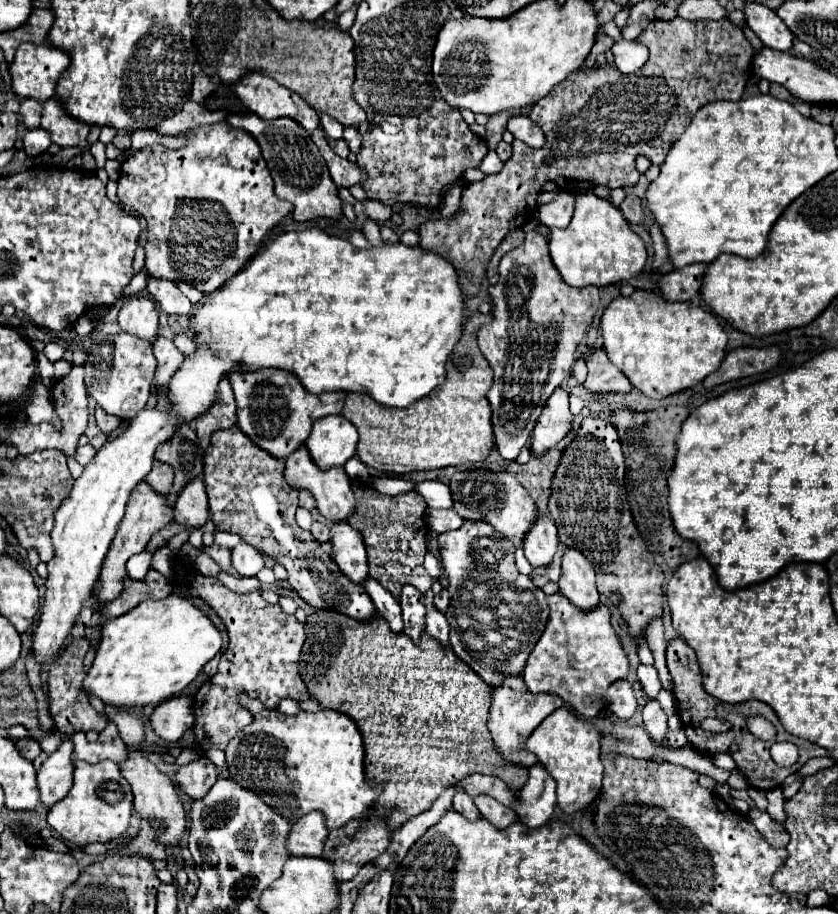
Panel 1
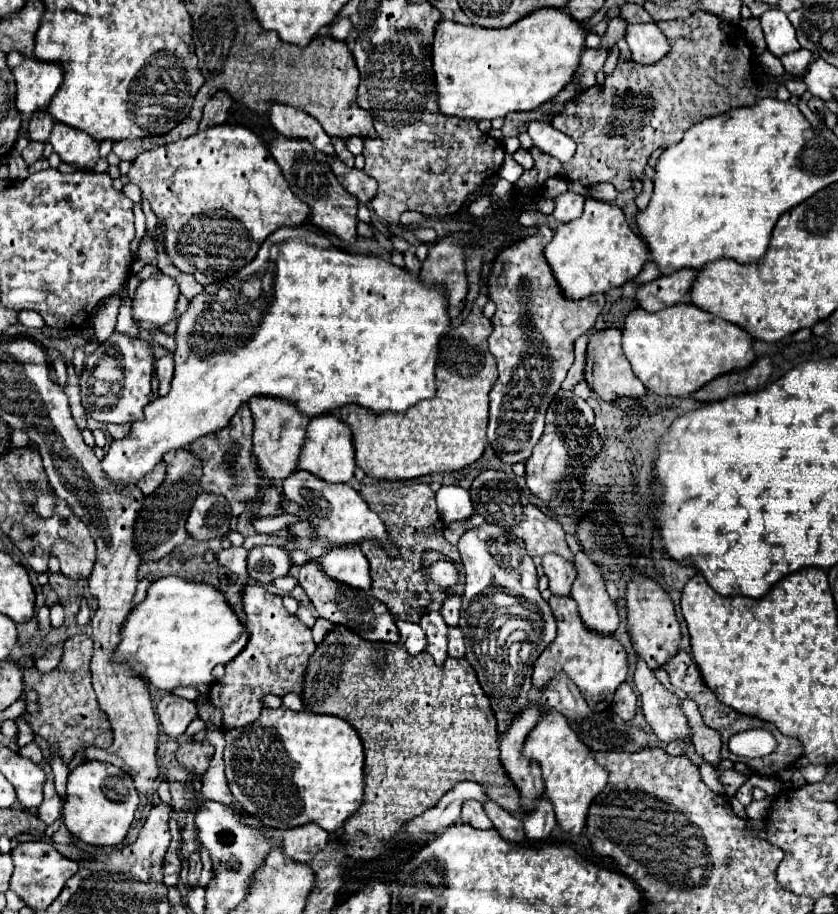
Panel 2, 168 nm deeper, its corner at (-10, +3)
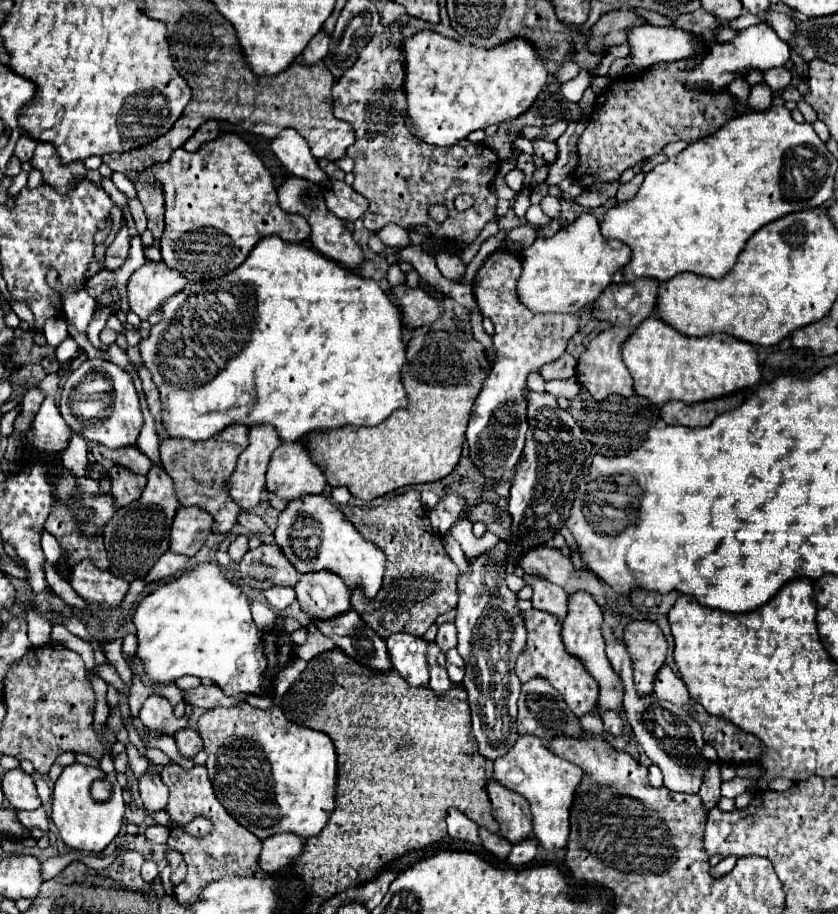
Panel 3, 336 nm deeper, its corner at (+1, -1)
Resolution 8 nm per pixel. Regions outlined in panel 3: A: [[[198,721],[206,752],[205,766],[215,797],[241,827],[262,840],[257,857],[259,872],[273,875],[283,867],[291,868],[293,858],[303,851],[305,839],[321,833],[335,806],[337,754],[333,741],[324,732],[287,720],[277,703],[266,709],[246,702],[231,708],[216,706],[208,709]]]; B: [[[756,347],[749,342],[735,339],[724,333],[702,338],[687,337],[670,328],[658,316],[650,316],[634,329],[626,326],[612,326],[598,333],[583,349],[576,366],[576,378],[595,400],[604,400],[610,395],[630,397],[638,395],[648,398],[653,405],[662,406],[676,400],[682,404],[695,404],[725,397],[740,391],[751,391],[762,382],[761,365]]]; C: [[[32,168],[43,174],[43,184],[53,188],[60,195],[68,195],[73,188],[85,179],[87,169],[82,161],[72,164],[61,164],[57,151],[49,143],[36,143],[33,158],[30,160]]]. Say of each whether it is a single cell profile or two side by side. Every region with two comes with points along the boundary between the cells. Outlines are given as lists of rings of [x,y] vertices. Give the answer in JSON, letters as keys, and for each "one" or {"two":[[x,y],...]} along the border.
{"A":{"two":[[304,839],[289,832],[282,832],[269,835],[262,841]]},"B":{"two":[[634,329],[622,345],[621,356],[631,376],[633,389],[636,394]]},"C":"one"}

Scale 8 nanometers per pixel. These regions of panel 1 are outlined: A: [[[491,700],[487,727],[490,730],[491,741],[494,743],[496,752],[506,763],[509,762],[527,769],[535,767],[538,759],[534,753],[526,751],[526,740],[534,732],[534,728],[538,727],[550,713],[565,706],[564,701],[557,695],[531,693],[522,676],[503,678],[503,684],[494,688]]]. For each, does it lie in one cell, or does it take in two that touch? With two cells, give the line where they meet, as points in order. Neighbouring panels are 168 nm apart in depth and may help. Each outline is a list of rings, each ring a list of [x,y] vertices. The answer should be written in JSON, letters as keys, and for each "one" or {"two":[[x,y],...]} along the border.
{"A":"one"}

